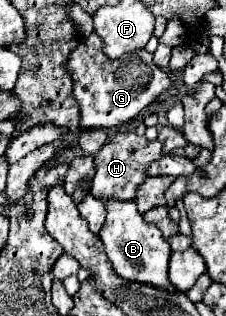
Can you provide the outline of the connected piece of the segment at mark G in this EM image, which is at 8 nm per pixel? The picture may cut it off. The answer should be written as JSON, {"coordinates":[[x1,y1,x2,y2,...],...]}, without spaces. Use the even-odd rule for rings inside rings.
{"coordinates":[[99,36,83,38,77,50,73,50,67,68,75,82,73,94,81,106,81,130,117,128,133,120,145,106,149,106,171,86,169,74,153,64,153,54,147,50,137,50,125,58,109,60,103,52,103,40]]}

